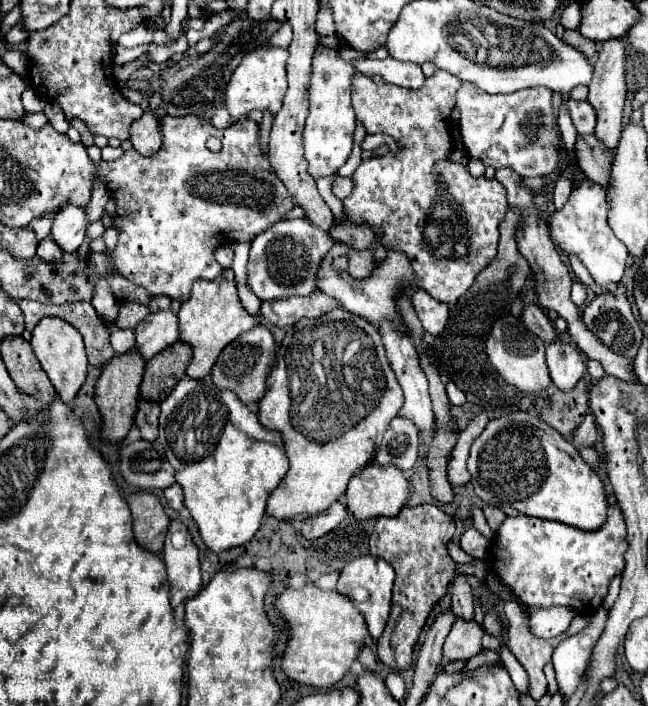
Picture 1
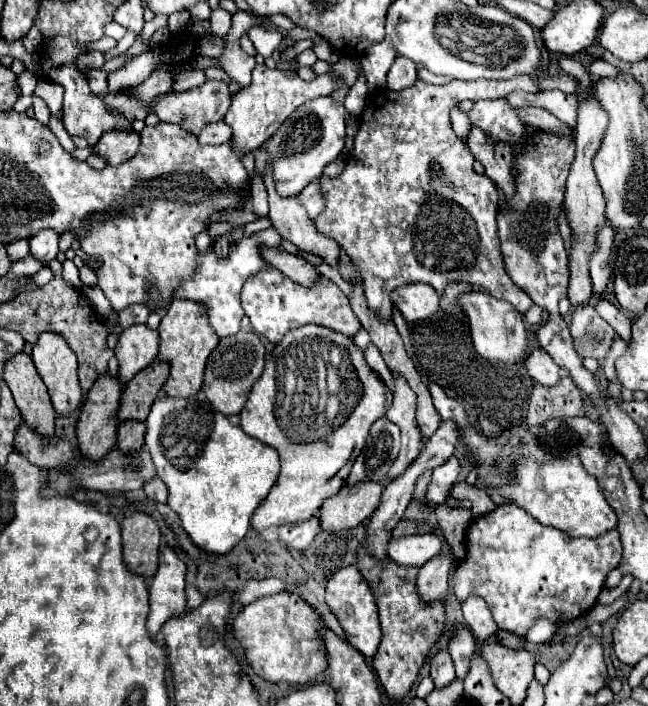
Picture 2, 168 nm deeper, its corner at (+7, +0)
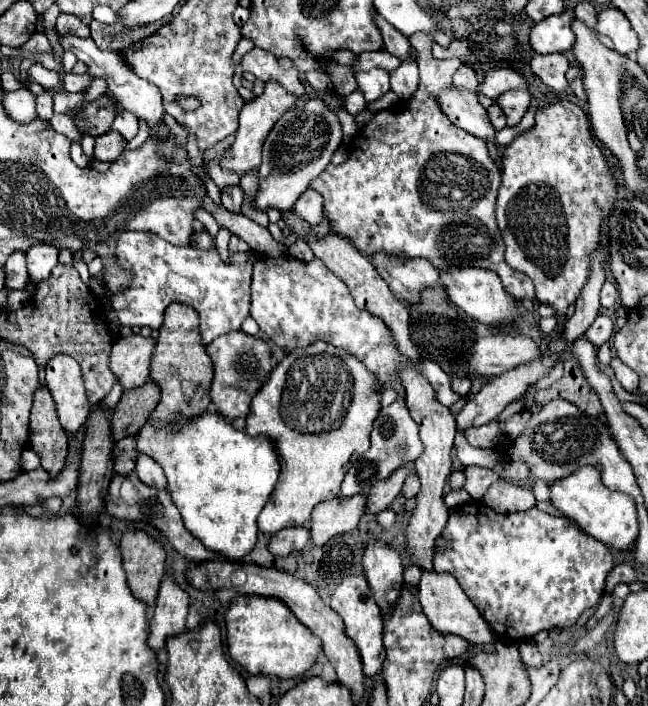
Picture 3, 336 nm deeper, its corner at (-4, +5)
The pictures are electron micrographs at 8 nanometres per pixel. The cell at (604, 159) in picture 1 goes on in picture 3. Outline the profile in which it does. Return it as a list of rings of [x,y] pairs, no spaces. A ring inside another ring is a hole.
[[[507,91],[497,99],[497,103],[507,115],[507,125],[517,125],[529,109],[531,95],[527,91]]]

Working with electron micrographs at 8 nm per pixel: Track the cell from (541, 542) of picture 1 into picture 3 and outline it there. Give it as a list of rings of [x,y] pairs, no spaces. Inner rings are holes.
[[[471,501],[451,509],[449,513],[449,523],[443,531],[449,545],[447,551],[435,549],[433,569],[447,571],[459,581],[467,597],[475,603],[501,641],[519,643],[531,639],[539,631],[551,631],[555,627],[569,629],[585,609],[595,607],[601,599],[607,573],[615,567],[615,557],[607,545],[581,531],[567,517],[549,515],[535,507],[521,513],[499,515],[485,507],[483,501]]]

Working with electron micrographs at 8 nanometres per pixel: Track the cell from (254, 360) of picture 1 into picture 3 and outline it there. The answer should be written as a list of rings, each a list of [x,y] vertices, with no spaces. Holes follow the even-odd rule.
[[[243,331],[227,333],[207,345],[207,353],[215,365],[215,377],[211,385],[211,401],[217,405],[217,411],[227,419],[247,417],[251,397],[267,381],[271,373],[271,349],[269,345],[253,335]]]

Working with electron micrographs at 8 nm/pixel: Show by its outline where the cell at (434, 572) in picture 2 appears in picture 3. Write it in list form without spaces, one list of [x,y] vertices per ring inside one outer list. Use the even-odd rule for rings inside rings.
[[[423,571],[421,581],[419,581],[419,601],[423,607],[423,613],[427,615],[429,623],[441,631],[441,633],[455,633],[469,643],[497,643],[495,633],[491,633],[491,627],[483,621],[481,613],[475,609],[475,605],[469,601],[469,597],[463,593],[461,585],[455,581],[453,575],[449,573],[435,573]]]

